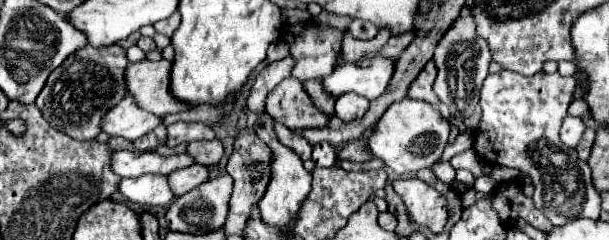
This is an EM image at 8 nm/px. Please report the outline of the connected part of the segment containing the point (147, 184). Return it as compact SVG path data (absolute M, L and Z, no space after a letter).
M145 174L139 178L121 178L117 190L129 202L141 206L167 206L171 198L171 190L167 190L167 176Z

